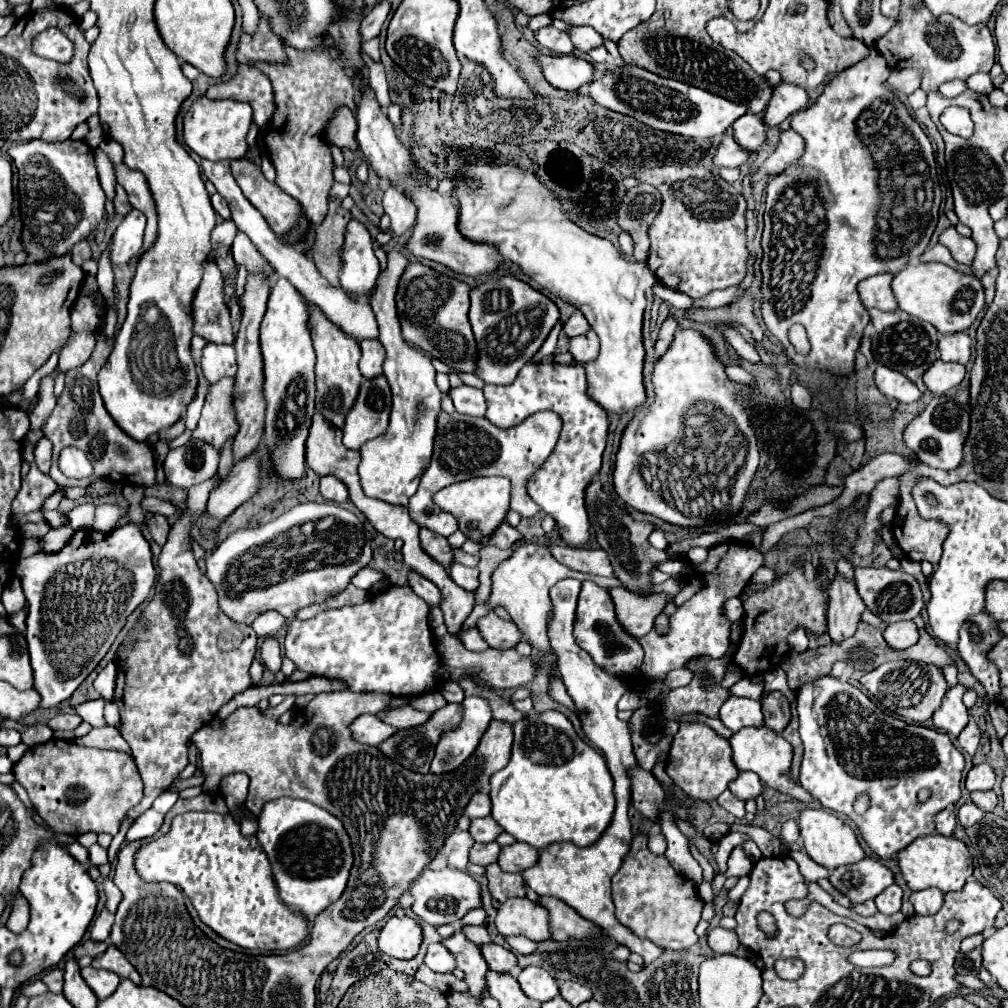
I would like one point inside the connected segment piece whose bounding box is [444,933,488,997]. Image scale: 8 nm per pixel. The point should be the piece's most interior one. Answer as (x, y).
(468, 956)

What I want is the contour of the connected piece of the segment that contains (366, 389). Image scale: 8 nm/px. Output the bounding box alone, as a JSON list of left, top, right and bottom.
[344,375,390,449]

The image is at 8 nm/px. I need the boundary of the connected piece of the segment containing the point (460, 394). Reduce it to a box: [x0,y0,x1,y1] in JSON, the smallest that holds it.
[450,385,486,417]

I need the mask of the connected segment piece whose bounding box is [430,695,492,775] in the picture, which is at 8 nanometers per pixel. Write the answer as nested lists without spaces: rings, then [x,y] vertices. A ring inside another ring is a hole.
[[[470,695],[462,701],[462,705],[464,717],[460,727],[442,735],[436,747],[436,757],[430,767],[430,771],[436,775],[460,767],[474,753],[476,745],[480,743],[480,737],[492,721],[492,709],[488,705],[488,699],[480,695]]]

